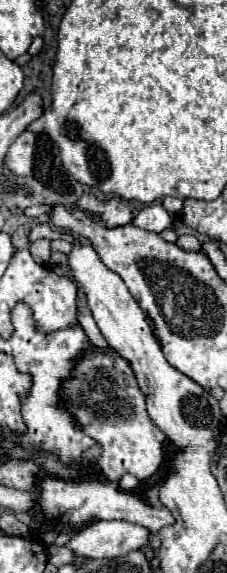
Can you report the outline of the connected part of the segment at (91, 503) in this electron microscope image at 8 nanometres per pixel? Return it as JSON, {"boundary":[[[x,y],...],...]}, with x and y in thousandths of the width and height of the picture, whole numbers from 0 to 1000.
{"boundary":[[[203,834],[176,841],[176,887],[220,901],[273,901],[282,911],[317,918],[423,904],[423,908],[546,908],[573,914],[634,918],[661,928],[696,928],[767,914],[767,901],[740,887],[722,883],[670,887],[634,880],[617,869],[520,855],[511,845],[449,845],[449,841],[282,841],[256,834]]]}

